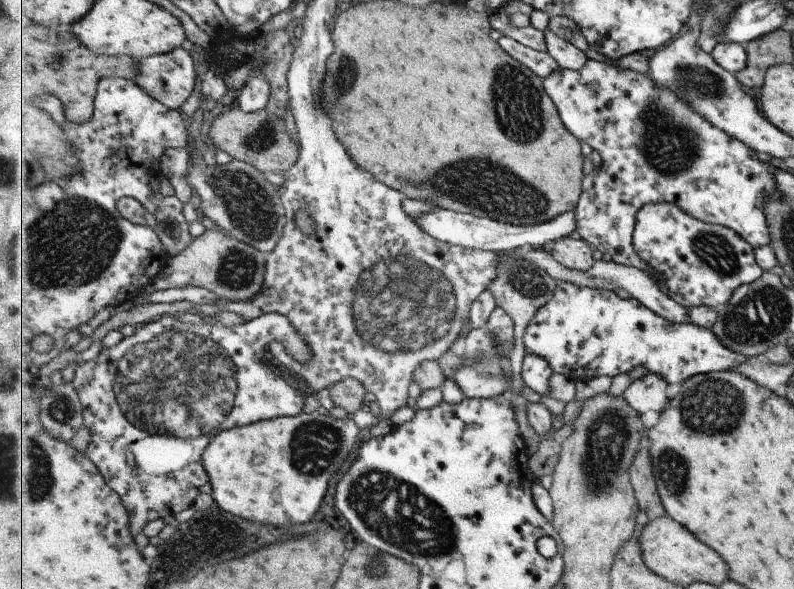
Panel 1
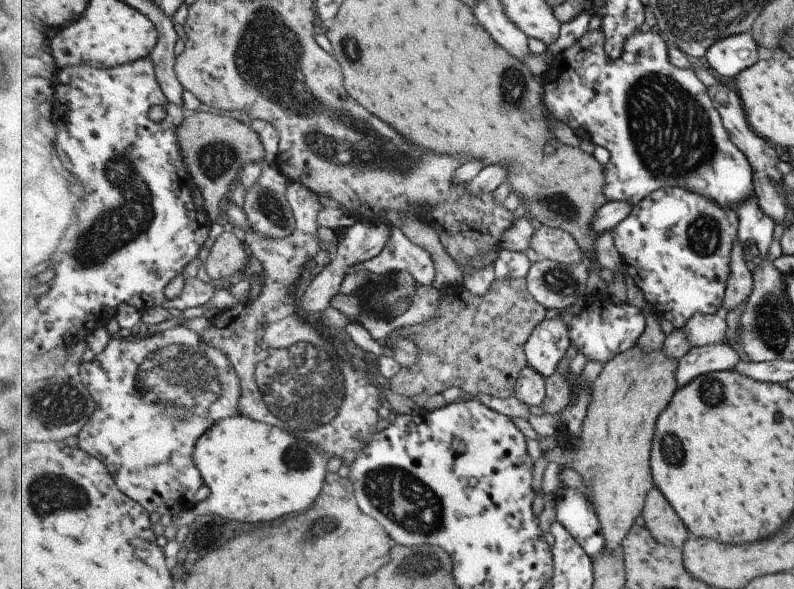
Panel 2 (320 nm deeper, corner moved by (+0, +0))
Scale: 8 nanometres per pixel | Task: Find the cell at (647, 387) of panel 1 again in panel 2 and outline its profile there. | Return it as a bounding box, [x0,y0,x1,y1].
[677,343,741,386]

